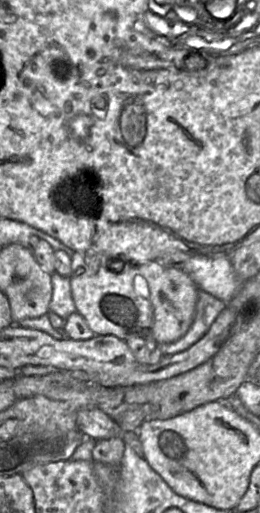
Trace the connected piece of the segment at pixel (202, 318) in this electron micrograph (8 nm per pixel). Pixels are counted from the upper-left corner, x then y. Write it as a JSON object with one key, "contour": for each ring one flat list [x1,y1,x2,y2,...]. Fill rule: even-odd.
{"contour":[[199,290,195,317,189,331,176,342,162,345,162,356,175,355,200,340,226,306,222,300]]}

